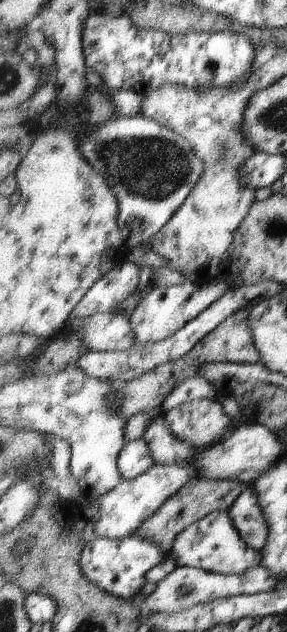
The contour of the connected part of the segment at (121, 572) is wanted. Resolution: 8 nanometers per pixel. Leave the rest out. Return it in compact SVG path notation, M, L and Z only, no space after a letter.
M139 534L122 539L103 537L89 542L84 548L82 569L85 576L99 586L102 592L138 601L148 583L147 574L165 559L165 554L156 542L147 540Z

